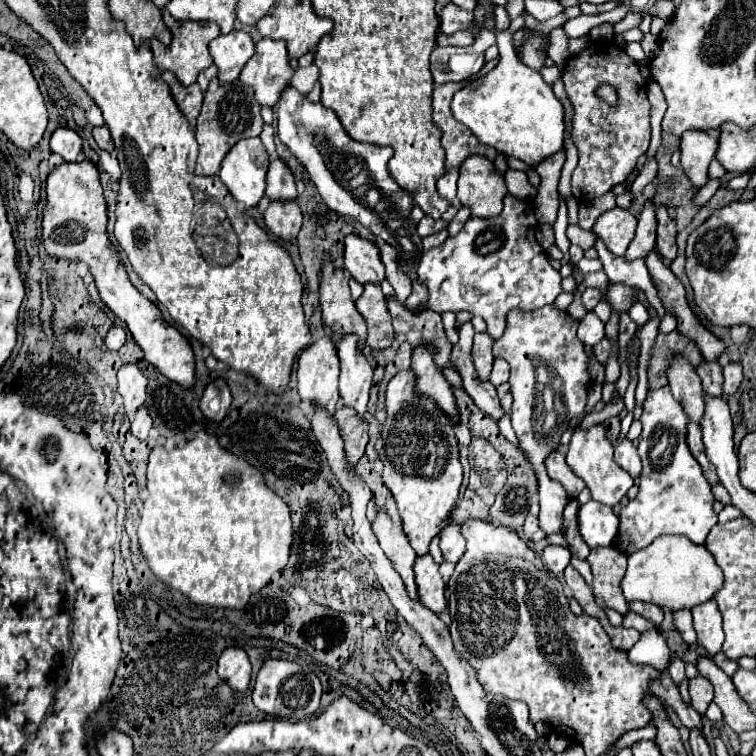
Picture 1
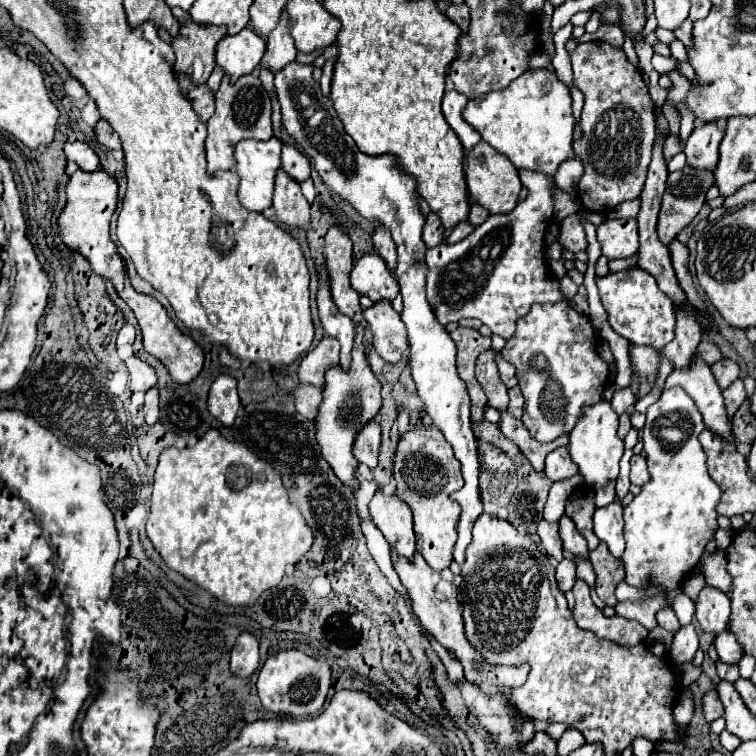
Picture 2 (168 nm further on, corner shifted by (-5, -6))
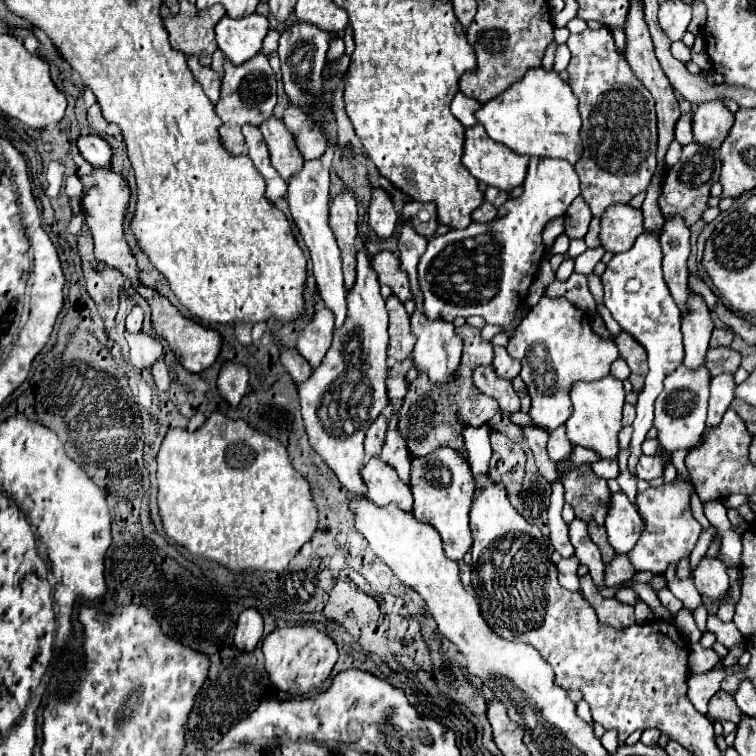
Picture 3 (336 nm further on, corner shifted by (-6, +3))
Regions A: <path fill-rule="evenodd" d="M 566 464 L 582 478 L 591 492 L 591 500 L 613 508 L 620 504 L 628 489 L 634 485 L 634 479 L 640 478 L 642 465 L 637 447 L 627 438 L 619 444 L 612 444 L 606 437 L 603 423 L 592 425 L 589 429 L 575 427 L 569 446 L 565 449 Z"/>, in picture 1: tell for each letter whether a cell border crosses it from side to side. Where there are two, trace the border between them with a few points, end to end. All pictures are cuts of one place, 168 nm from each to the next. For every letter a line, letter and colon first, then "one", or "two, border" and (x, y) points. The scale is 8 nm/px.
A: two, border (615, 444), (613, 459), (634, 478)

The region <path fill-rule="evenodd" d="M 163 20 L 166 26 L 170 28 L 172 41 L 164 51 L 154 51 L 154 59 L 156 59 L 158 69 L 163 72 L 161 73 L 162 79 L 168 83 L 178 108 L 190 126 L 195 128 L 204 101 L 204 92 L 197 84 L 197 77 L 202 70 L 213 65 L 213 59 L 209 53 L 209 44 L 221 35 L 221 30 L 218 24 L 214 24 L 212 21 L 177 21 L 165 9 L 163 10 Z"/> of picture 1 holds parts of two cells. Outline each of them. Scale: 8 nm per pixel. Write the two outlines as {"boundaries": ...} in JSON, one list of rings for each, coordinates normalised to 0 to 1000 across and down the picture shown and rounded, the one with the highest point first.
{"boundaries":[[[[218,12],[216,13],[216,26],[220,34],[225,37],[228,54],[217,67],[204,67],[204,78],[206,78],[209,91],[213,91],[214,95],[218,93],[228,94],[235,103],[235,108],[241,108],[241,112],[250,114],[261,110],[262,98],[282,86],[282,78],[276,70],[276,58],[292,46],[288,32],[283,32],[280,28],[234,28]]],[[[218,93],[213,97],[214,104],[224,112],[225,122],[228,123],[235,143],[251,163],[254,169],[261,165],[261,156],[267,146],[267,138],[270,134],[270,122],[261,110],[250,114],[241,112],[241,108],[235,108],[233,99],[225,93]]]]}

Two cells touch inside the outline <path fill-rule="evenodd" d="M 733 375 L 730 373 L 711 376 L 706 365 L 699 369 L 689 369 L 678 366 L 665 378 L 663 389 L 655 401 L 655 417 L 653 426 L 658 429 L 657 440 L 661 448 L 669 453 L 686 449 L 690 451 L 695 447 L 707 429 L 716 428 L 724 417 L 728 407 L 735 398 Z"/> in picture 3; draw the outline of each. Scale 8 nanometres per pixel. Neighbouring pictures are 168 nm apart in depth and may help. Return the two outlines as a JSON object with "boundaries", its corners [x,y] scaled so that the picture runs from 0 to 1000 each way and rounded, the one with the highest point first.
{"boundaries":[[[[899,483],[880,500],[877,515],[866,530],[864,554],[864,563],[870,567],[869,582],[874,593],[880,593],[885,599],[902,593],[913,597],[929,581],[934,570],[938,511],[942,500],[934,483],[925,488]]],[[[966,493],[943,497],[938,511],[938,533],[933,567],[947,566],[958,552],[963,538],[972,526],[972,511],[970,496]]]]}

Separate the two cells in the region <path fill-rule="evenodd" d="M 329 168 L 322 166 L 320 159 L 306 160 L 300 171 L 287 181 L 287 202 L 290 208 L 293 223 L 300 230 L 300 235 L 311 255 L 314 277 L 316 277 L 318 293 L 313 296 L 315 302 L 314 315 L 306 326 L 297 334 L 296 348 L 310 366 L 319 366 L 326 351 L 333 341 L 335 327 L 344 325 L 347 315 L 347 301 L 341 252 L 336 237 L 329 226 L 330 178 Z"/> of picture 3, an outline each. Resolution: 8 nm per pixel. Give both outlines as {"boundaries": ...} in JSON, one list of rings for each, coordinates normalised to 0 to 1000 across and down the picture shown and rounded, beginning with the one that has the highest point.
{"boundaries":[[[[423,210],[405,212],[397,226],[380,239],[380,267],[388,295],[397,304],[397,311],[411,337],[419,385],[431,406],[443,417],[443,433],[455,430],[459,417],[459,398],[451,333],[444,313],[435,299],[437,235],[435,222],[426,220]]],[[[421,388],[414,392],[417,399],[415,417],[405,431],[393,442],[392,460],[410,484],[422,484],[431,464],[440,451],[443,437],[443,417],[434,409]]]]}

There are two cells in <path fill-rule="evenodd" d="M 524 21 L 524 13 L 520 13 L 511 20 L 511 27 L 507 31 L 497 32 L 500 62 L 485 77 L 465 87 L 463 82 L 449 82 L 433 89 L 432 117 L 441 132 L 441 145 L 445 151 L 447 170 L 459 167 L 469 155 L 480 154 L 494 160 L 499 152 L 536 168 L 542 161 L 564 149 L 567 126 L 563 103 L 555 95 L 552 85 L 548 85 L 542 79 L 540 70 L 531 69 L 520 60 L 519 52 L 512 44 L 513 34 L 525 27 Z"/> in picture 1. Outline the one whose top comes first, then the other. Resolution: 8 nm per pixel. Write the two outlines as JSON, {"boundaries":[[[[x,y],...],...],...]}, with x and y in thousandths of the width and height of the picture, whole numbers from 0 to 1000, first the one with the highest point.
{"boundaries":[[[[693,17],[676,26],[676,36],[671,41],[656,45],[661,82],[642,102],[627,111],[618,112],[603,120],[597,134],[597,148],[601,156],[623,171],[638,189],[653,196],[655,200],[680,208],[709,222],[717,213],[725,210],[746,197],[745,188],[750,167],[747,164],[747,147],[745,136],[734,126],[730,112],[725,112],[714,93],[702,91],[688,79],[687,69],[680,65],[677,50],[685,38],[694,36]]],[[[594,108],[573,118],[571,155],[583,175],[583,192],[589,200],[591,225],[607,221],[620,205],[635,204],[653,212],[660,202],[638,189],[623,171],[601,156],[597,134],[601,123],[612,115],[612,108]]]]}

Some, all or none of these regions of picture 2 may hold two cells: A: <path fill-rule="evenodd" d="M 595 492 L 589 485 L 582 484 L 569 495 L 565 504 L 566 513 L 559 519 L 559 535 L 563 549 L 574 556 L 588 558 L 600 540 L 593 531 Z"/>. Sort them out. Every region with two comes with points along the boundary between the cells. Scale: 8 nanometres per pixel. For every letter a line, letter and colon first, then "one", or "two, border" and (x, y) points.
A: two, border (565, 514), (586, 541), (588, 551)

